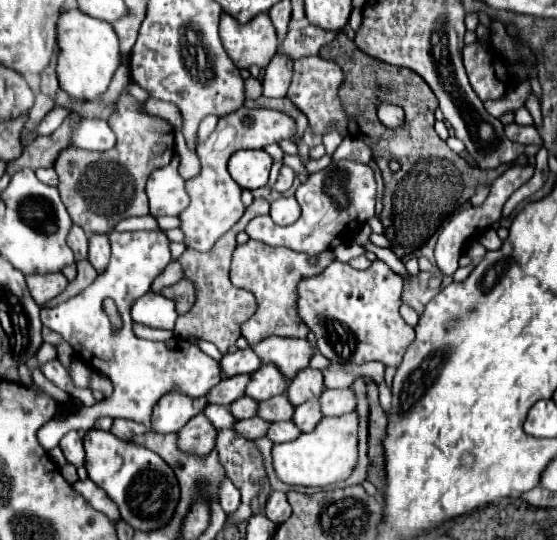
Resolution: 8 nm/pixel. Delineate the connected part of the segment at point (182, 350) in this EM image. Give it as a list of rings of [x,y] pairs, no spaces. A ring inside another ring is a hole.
[[[112,231],[108,233],[108,239],[112,243],[112,259],[110,259],[110,265],[104,273],[100,273],[96,277],[96,281],[86,287],[82,293],[70,297],[68,301],[56,305],[56,307],[44,307],[42,309],[42,323],[44,327],[52,329],[52,331],[58,331],[74,349],[74,353],[78,353],[78,357],[82,357],[82,361],[86,361],[90,367],[102,371],[106,377],[110,377],[112,385],[114,385],[114,393],[102,401],[96,401],[92,407],[82,407],[78,413],[70,413],[66,421],[50,421],[46,423],[38,437],[40,437],[40,443],[46,445],[46,449],[52,449],[58,445],[58,441],[62,439],[62,435],[70,429],[76,429],[76,431],[88,431],[90,427],[94,427],[94,423],[100,419],[100,417],[126,417],[126,419],[132,419],[132,421],[138,421],[142,425],[146,425],[148,431],[152,431],[150,427],[150,415],[152,415],[152,407],[158,403],[158,399],[172,391],[172,389],[180,389],[182,393],[190,395],[190,397],[200,397],[200,395],[206,395],[212,387],[216,387],[220,383],[220,369],[218,369],[218,363],[208,357],[206,353],[202,353],[194,343],[182,339],[182,337],[172,337],[170,341],[146,341],[146,339],[138,339],[132,331],[132,317],[130,317],[130,309],[132,305],[136,303],[138,297],[142,297],[144,293],[148,293],[152,281],[162,273],[162,269],[170,263],[170,239],[166,237],[164,231],[130,231],[130,233],[118,233],[118,231]],[[110,297],[114,299],[116,303],[116,309],[118,309],[118,315],[122,317],[122,329],[114,329],[112,323],[110,323],[110,317],[106,315],[104,307],[102,307],[102,301]]]

